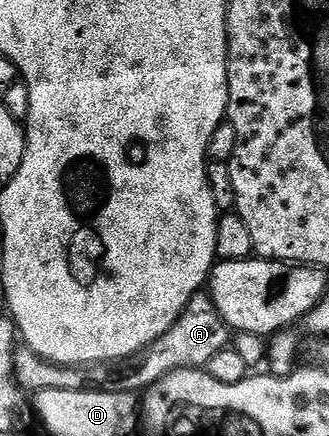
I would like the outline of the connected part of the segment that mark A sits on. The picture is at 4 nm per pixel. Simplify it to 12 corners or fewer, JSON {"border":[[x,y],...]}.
{"border":[[195,291],[162,337],[100,375],[143,393],[171,371],[207,368],[230,328]]}

